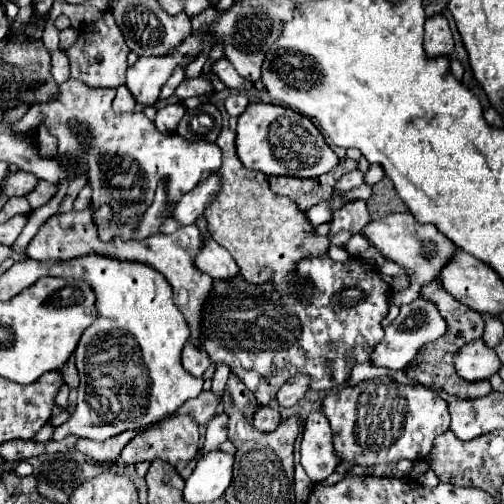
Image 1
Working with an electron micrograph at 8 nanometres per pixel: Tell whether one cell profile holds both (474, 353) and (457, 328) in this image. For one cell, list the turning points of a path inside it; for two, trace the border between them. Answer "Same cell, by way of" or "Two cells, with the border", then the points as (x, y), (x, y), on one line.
Two cells, with the border (482, 338), (469, 345), (464, 345), (454, 355), (453, 364), (455, 372), (469, 384), (488, 380)

